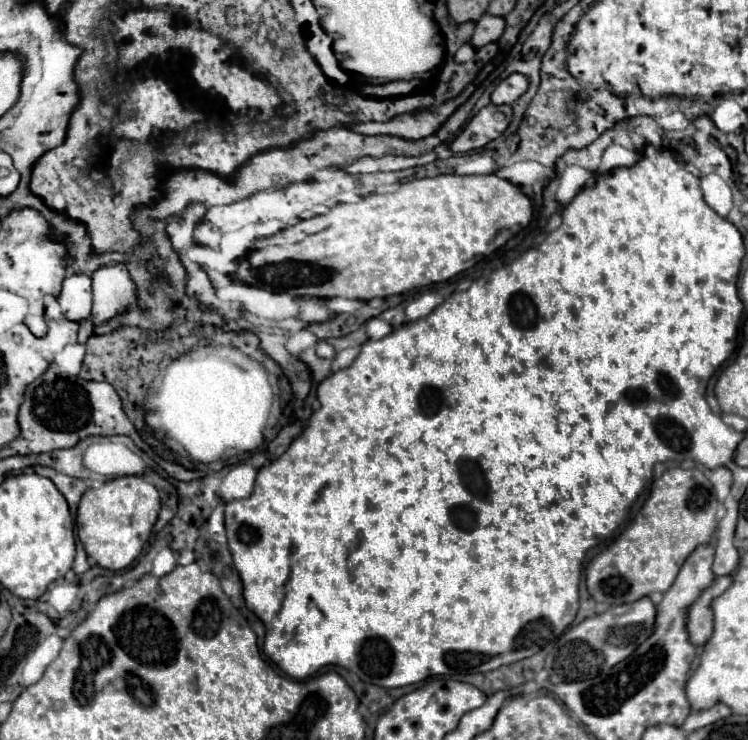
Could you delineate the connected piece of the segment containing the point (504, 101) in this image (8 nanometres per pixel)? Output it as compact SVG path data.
M512 73L510 77L506 77L504 81L498 83L498 87L492 91L490 101L494 105L510 105L514 103L524 91L528 89L528 79L520 73Z

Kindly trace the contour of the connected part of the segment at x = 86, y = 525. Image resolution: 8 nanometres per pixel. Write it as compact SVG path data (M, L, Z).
M140 475L118 477L102 483L100 487L88 489L78 505L76 527L78 539L82 541L86 553L104 569L120 571L132 565L142 553L152 527L158 519L160 495L158 489Z

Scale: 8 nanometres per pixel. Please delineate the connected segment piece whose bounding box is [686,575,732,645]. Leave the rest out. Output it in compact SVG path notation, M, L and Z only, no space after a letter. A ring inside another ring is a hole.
M730 575L724 577L716 577L714 583L702 591L702 595L688 607L688 623L686 623L686 631L688 631L688 639L692 645L704 645L706 639L710 639L712 629L714 629L714 619L712 619L712 611L710 611L710 601L718 595L722 595L732 583Z

